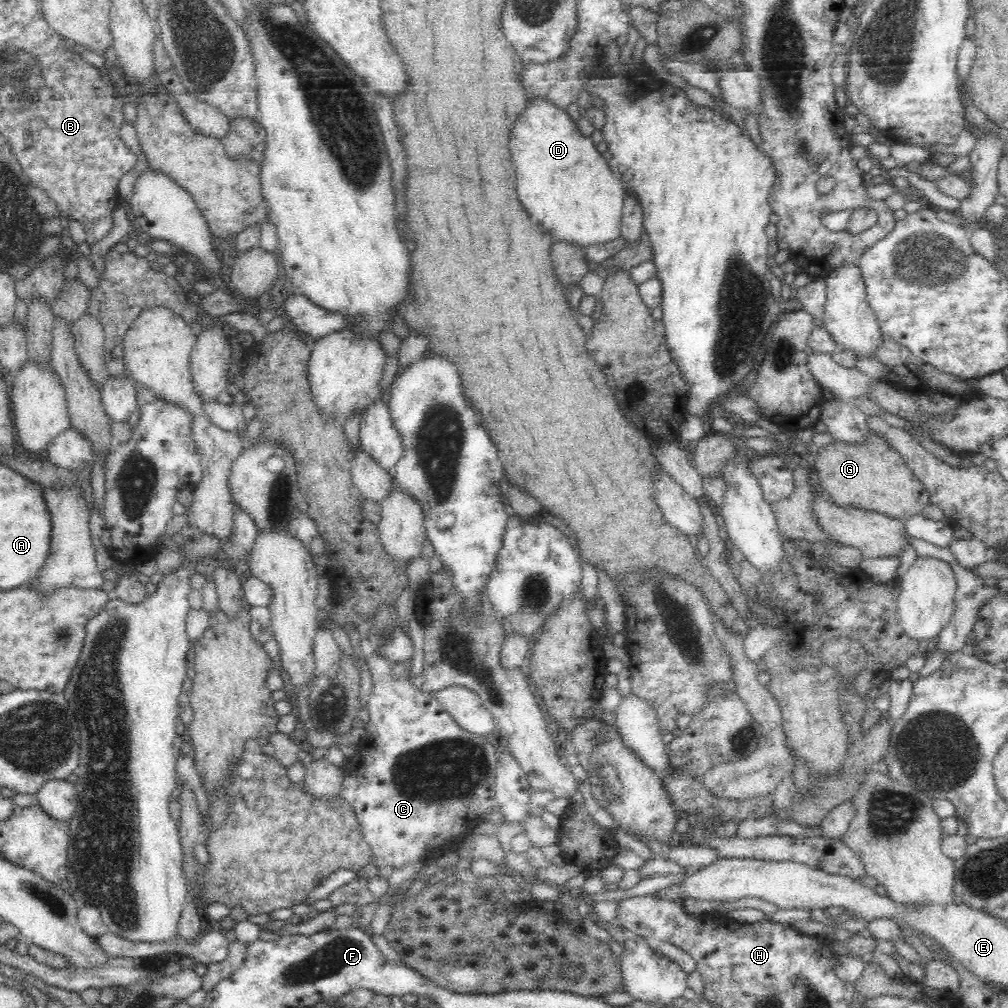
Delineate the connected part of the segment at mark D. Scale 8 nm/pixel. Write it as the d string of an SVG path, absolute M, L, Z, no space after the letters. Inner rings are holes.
M536 97L532 104L528 104L526 112L522 112L522 116L518 118L518 124L514 126L514 130L510 132L510 150L512 150L512 156L514 156L514 166L516 166L516 180L518 180L518 196L520 196L520 202L522 206L526 208L526 212L530 216L534 216L548 232L552 235L552 240L564 243L572 243L580 247L589 247L592 245L605 244L616 238L620 237L621 222L623 215L623 206L625 199L624 185L622 185L621 176L618 173L614 174L610 171L608 163L601 154L596 151L594 144L589 136L582 135L576 128L576 123L570 119L570 116L566 111L554 107L550 101L542 99L542 97Z

